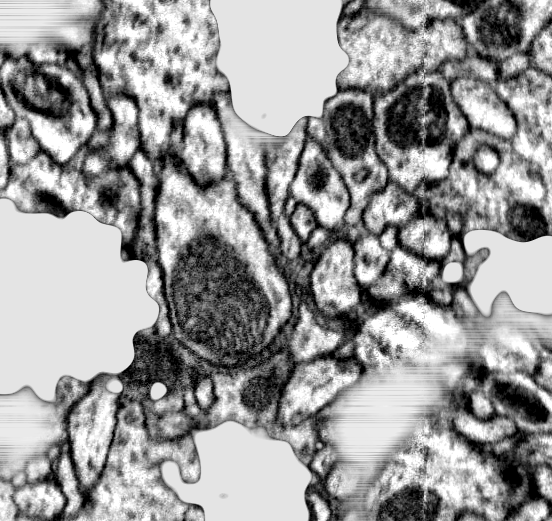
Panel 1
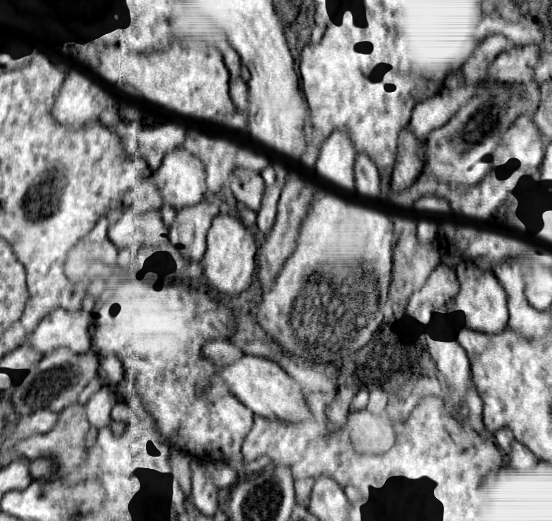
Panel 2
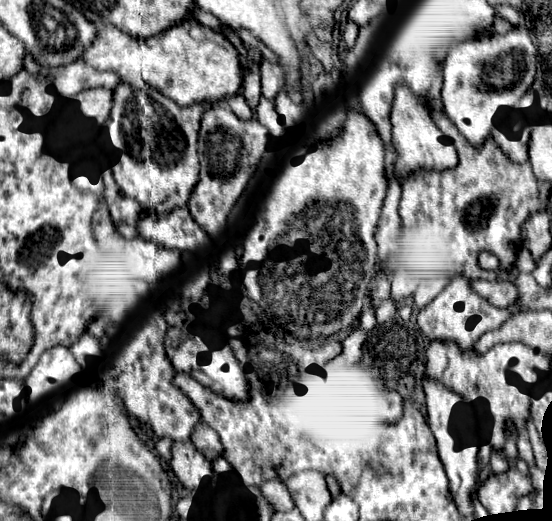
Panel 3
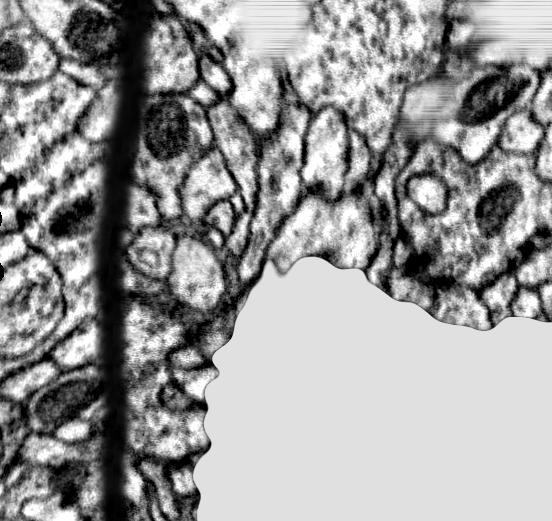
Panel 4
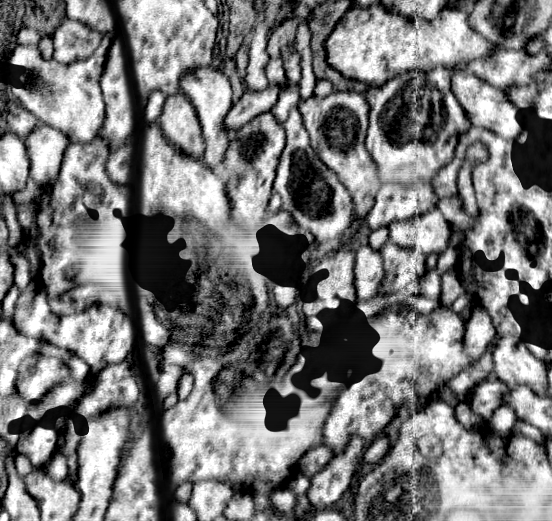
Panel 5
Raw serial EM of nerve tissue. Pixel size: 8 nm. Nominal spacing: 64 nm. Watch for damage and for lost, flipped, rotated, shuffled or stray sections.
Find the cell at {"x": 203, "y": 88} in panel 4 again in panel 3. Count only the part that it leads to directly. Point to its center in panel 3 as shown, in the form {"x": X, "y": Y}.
{"x": 238, "y": 105}

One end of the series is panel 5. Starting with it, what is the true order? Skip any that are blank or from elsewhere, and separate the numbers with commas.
5, 3, 1, 4, 2

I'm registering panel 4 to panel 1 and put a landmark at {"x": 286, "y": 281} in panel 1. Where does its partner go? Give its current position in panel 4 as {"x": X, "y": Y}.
{"x": 244, "y": 280}

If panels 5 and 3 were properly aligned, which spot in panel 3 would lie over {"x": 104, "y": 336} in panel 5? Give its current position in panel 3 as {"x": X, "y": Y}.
{"x": 452, "y": 323}

